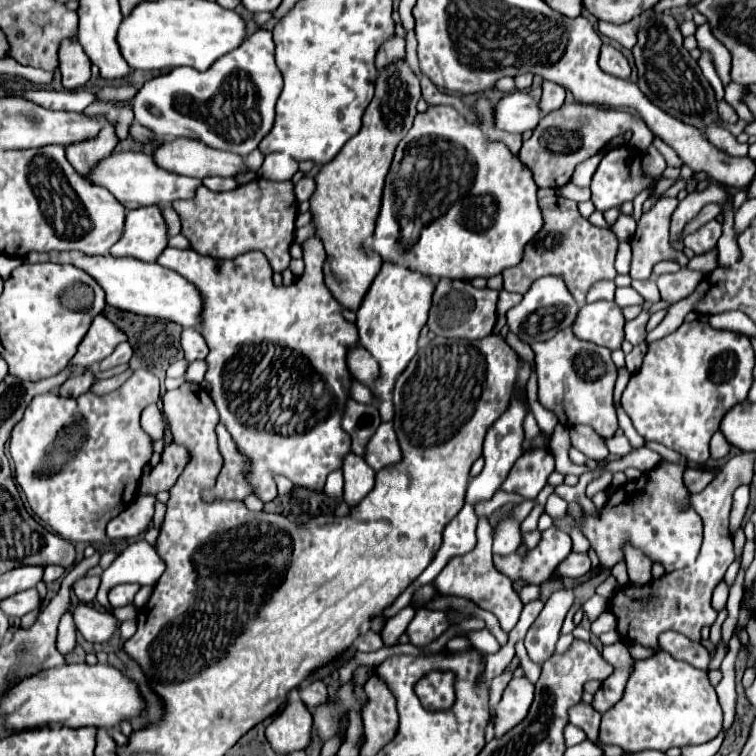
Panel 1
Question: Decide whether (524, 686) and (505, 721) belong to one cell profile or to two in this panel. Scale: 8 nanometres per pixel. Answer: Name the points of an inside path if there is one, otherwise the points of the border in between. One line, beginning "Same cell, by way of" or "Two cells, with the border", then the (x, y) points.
Same cell, by way of (512, 718)

